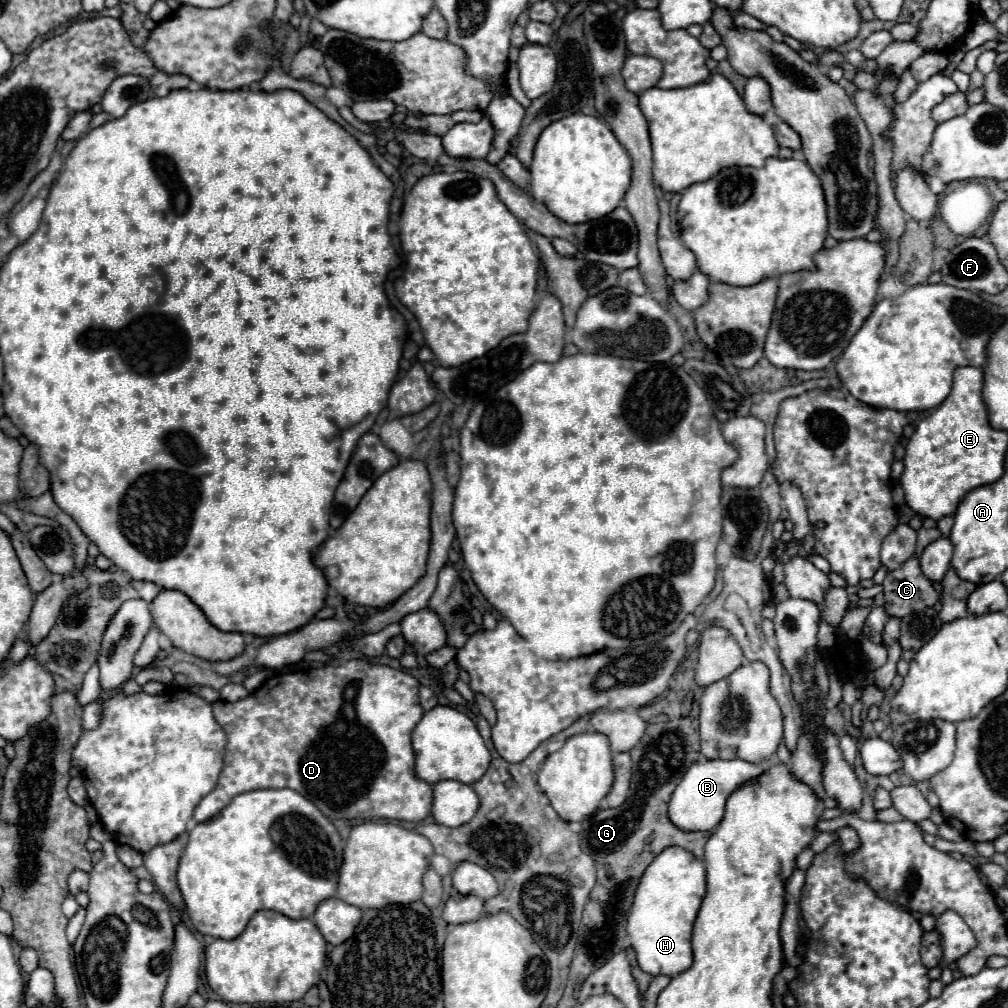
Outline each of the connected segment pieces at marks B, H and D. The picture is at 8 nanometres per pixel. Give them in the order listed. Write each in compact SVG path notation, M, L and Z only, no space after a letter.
M702 758L688 768L682 782L674 790L670 804L668 804L668 816L678 828L688 830L688 832L714 830L724 816L724 806L726 806L728 796L736 788L744 786L746 782L756 780L760 774L764 774L762 766L750 764L750 762L744 762L738 758L736 760L706 760L706 758Z
M680 846L666 848L646 868L628 916L628 936L636 952L638 966L650 976L678 976L692 964L692 924L706 894L704 862Z
M348 660L340 666L328 664L322 668L308 668L308 670L278 674L278 676L266 680L258 690L254 690L244 700L238 700L238 702L218 700L218 702L214 702L212 704L214 718L228 736L224 770L220 774L218 786L194 810L194 822L206 822L206 820L214 818L236 794L258 790L258 788L292 788L292 790L300 792L304 798L312 800L316 804L316 808L320 808L320 812L324 812L324 816L328 816L330 820L338 820L338 818L348 818L348 820L352 820L352 818L362 818L362 820L386 818L386 820L400 820L400 822L422 822L432 810L432 784L420 780L416 776L416 770L414 770L414 750L412 750L410 736L412 736L414 726L420 722L420 718L424 714L424 710L418 702L418 688L420 688L418 680L404 670L394 670L390 666L372 664L368 660Z

